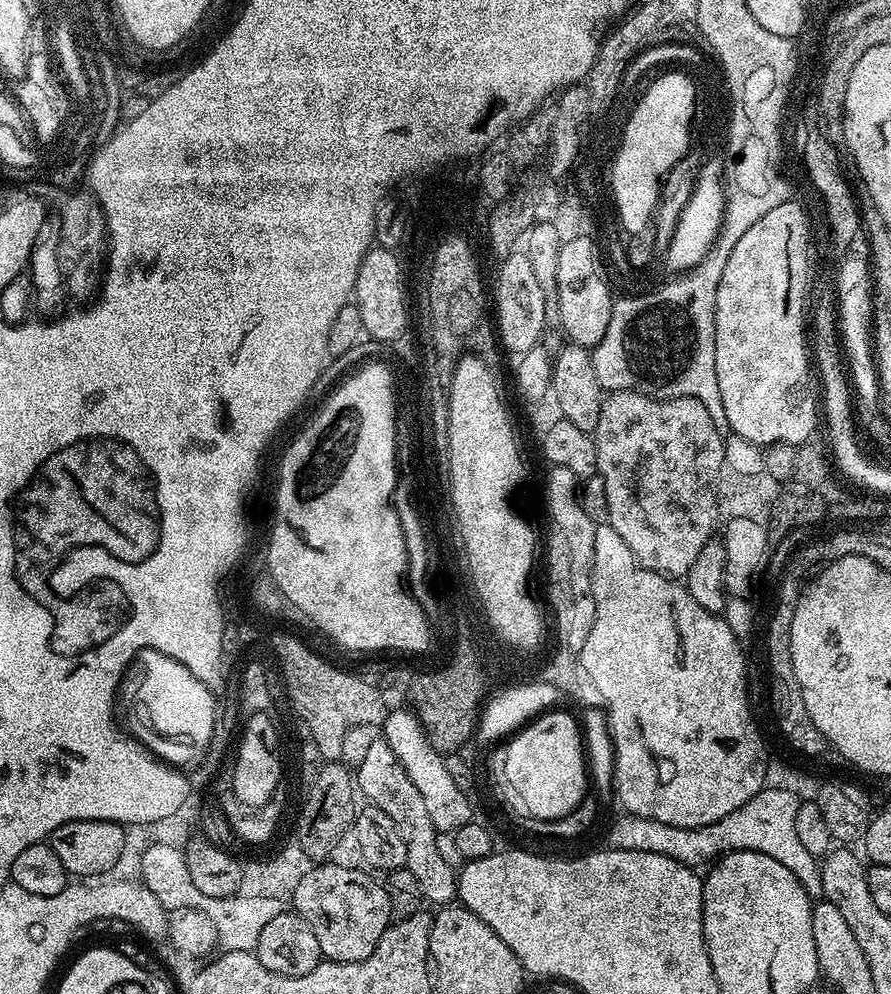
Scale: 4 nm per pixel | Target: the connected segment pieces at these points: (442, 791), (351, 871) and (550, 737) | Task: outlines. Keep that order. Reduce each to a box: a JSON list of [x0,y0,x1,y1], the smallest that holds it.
[[382,713,472,833],[291,862,393,964],[502,710,590,814]]

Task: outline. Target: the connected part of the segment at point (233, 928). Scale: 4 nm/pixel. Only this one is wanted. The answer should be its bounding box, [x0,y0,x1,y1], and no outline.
[138,844,282,953]

